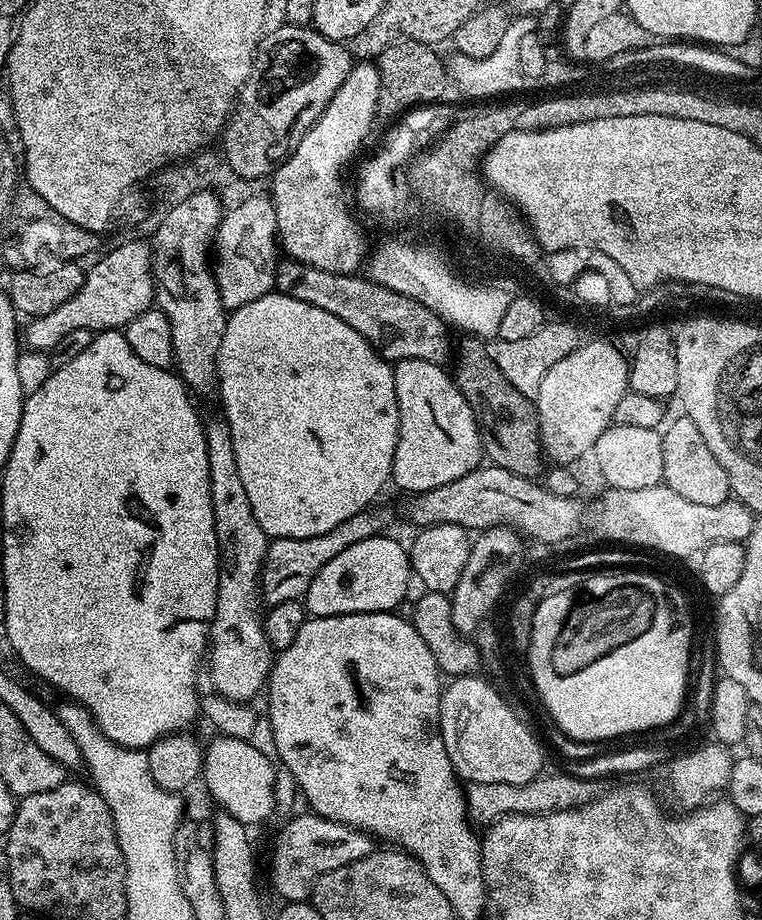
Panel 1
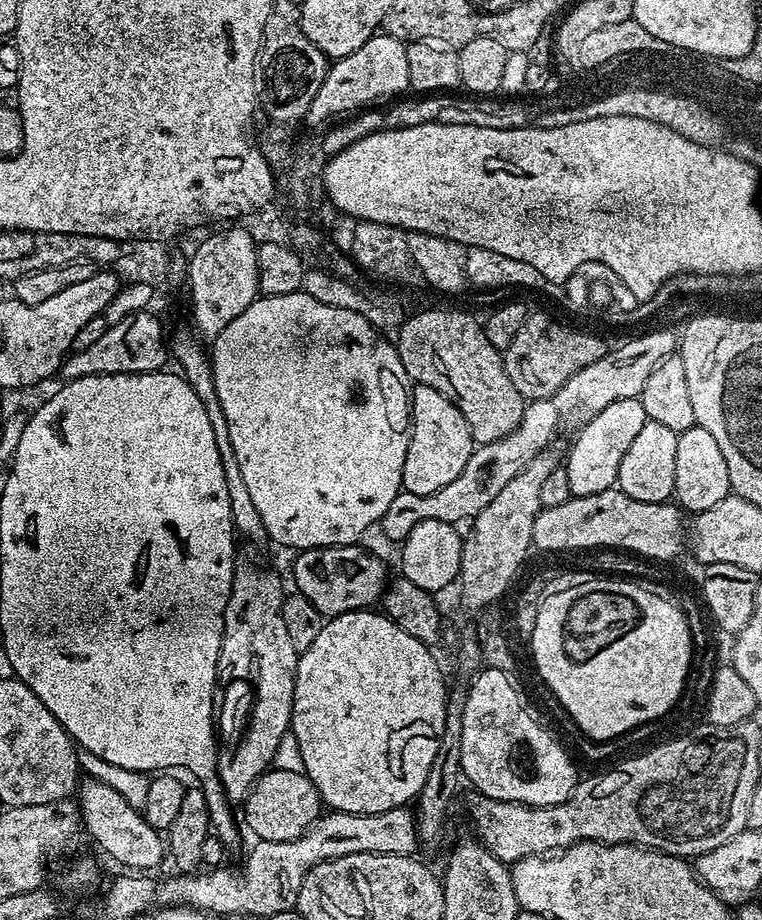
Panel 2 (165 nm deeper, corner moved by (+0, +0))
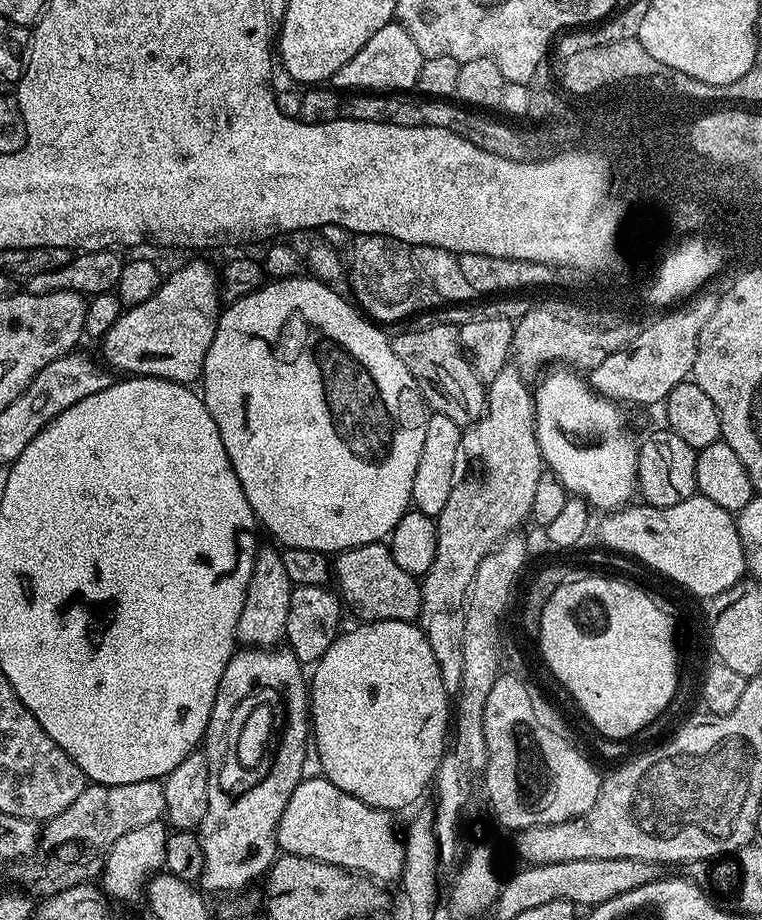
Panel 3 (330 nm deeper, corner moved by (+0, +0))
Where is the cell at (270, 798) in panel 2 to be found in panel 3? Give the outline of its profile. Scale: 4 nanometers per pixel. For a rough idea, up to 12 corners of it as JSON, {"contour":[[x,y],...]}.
{"contour":[[301,780],[281,853],[399,881],[393,813]]}

